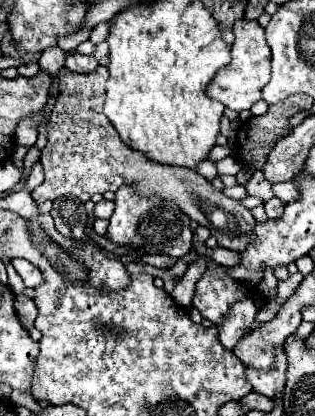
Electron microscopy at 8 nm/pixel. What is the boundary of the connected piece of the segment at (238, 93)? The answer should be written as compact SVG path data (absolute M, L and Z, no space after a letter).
M240 19L234 23L232 31L236 37L232 45L232 61L216 73L216 77L206 87L206 93L208 97L222 101L232 111L244 111L262 99L262 87L270 81L270 47L258 21Z

